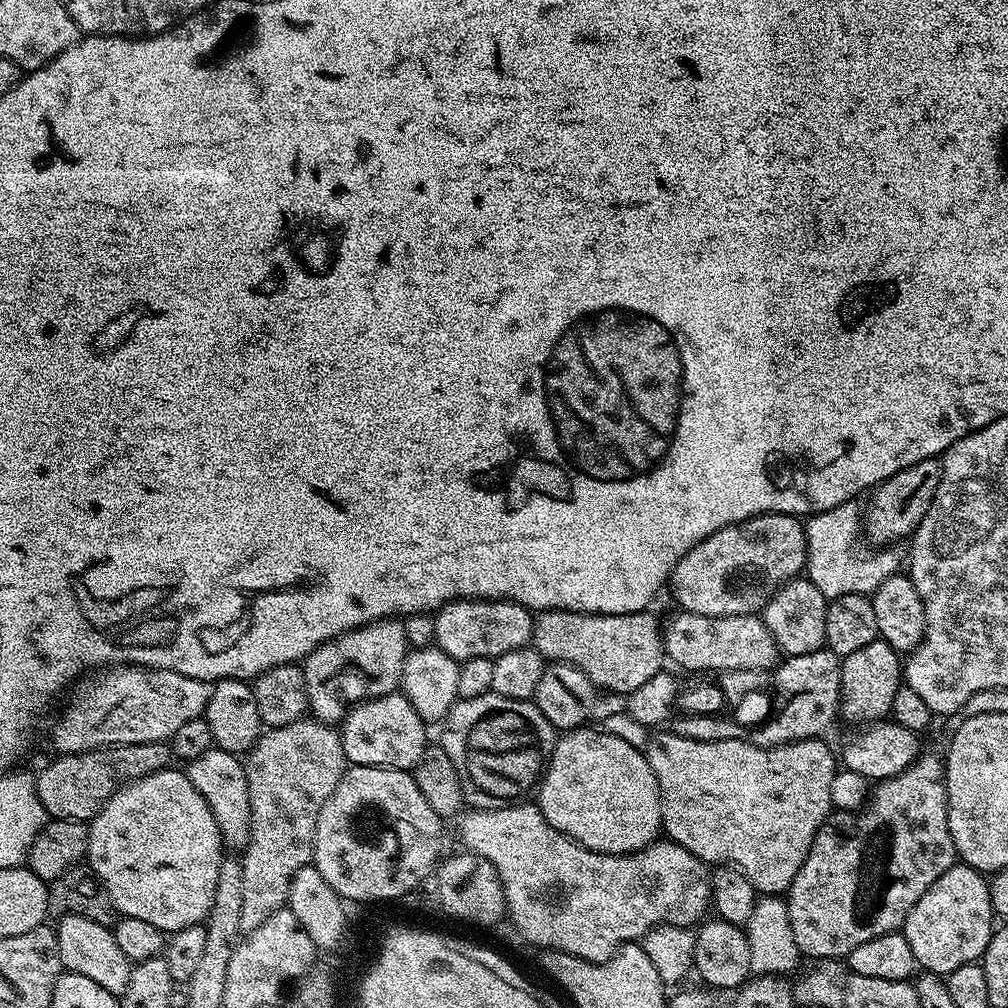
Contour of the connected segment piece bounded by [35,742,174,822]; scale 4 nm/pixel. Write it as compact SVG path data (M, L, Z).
M142 742L141 744L117 744L114 748L95 748L93 752L73 752L71 754L60 754L55 757L57 760L52 760L48 765L45 766L41 772L37 771L35 773L36 777L36 792L38 798L41 799L42 806L45 807L47 815L53 820L82 820L85 822L91 822L93 818L100 813L106 806L106 802L114 793L120 789L124 788L127 784L133 784L136 780L141 780L146 778L150 774L155 772L163 772L165 768L169 767L173 763L174 757L172 754L172 749L167 743L164 742Z

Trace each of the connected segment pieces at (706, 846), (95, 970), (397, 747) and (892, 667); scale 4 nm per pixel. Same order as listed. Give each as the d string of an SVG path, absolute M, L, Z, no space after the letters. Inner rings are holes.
M660 730L648 740L646 755L650 762L650 770L654 770L654 778L658 782L660 791L660 823L662 832L672 843L690 850L690 854L697 856L709 866L731 866L737 868L750 882L750 886L757 893L765 896L774 896L787 893L788 888L794 882L798 870L802 870L802 862L806 862L806 854L823 826L833 811L832 799L830 798L830 782L834 782L838 771L838 756L835 751L831 752L823 743L823 739L796 740L792 744L778 744L775 746L761 746L753 744L751 739L741 738L717 738L710 742L702 742L694 738L682 738L668 730Z
M66 915L59 917L55 930L58 938L60 963L67 971L82 974L82 978L91 978L92 981L98 982L98 986L102 986L102 990L110 990L110 994L114 994L118 998L123 996L126 986L130 982L130 974L134 965L126 958L126 954L122 954L116 941L115 931L109 925L90 922L90 918Z
M399 691L379 696L373 700L363 700L344 717L342 727L339 729L345 761L357 768L370 766L371 768L415 769L418 758L422 758L424 751L430 747L428 732L424 728L427 728L425 720L420 717L418 710L414 710L414 706L410 706L410 702Z
M878 638L870 642L870 646L862 646L862 650L854 650L854 654L841 659L839 715L859 726L871 726L883 721L891 713L894 694L901 686L901 653Z

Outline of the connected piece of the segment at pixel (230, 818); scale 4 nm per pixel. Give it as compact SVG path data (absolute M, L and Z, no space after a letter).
M213 746L206 750L206 754L187 761L186 774L194 790L206 798L206 806L210 806L214 822L218 822L225 849L243 850L247 847L250 838L250 786L246 786L246 770L241 757L237 753Z

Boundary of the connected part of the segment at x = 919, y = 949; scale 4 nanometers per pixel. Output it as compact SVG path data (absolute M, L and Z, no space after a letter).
M963 862L953 864L918 902L910 910L910 914L904 919L902 929L906 942L910 942L910 950L914 950L914 958L917 965L924 972L933 972L938 977L947 978L951 972L958 970L958 966L977 963L983 957L986 946L990 942L994 931L994 913L992 911L992 890L985 873Z

